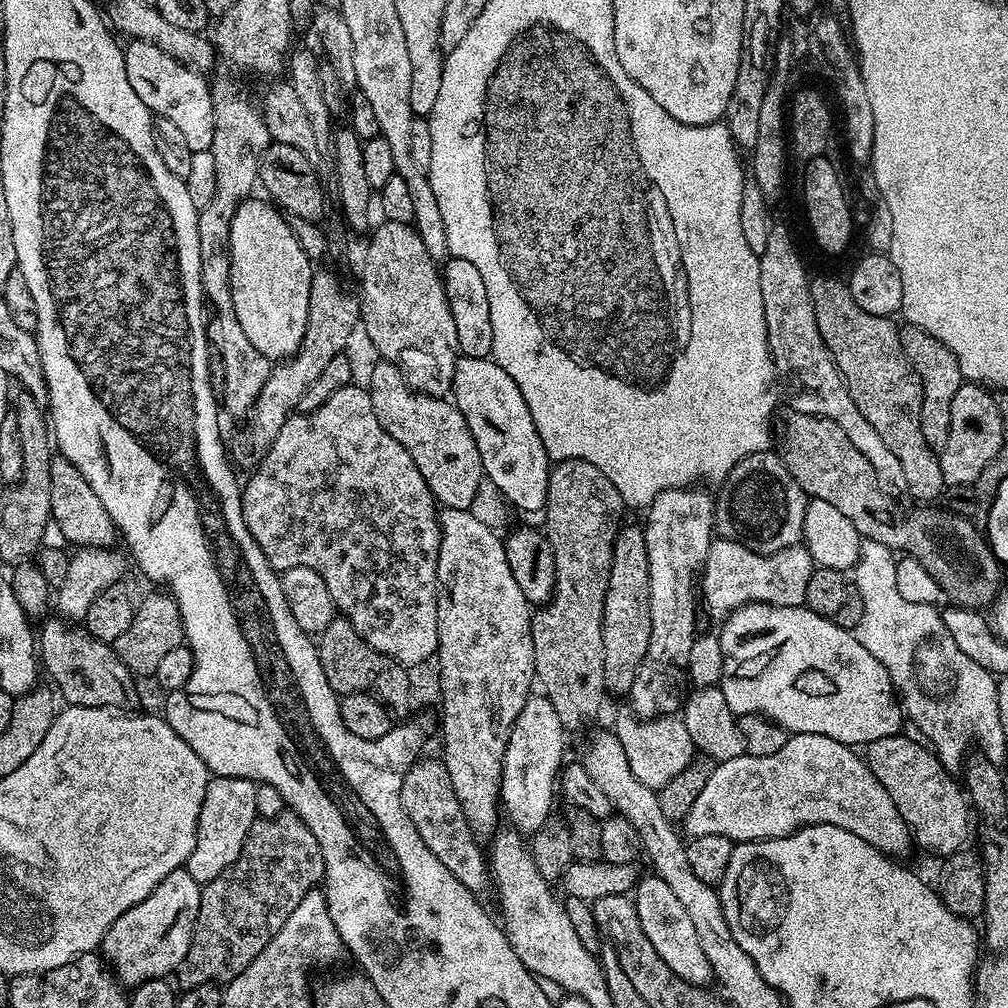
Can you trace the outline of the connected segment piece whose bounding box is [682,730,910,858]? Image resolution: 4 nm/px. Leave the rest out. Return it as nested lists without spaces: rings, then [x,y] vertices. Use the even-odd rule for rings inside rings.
[[[800,730],[789,735],[786,743],[777,752],[769,756],[749,756],[745,754],[738,758],[721,760],[713,767],[710,779],[706,781],[706,786],[702,786],[702,794],[698,794],[698,798],[694,798],[694,806],[690,806],[690,810],[684,815],[682,827],[688,831],[687,835],[689,837],[722,834],[734,842],[743,842],[745,840],[773,840],[779,836],[788,836],[800,828],[808,828],[811,824],[829,824],[830,826],[838,826],[842,830],[850,830],[850,834],[858,834],[858,838],[862,838],[862,842],[874,846],[888,858],[900,858],[898,856],[907,850],[908,844],[910,848],[910,837],[906,822],[898,814],[890,794],[886,794],[886,790],[878,782],[878,778],[874,778],[874,774],[868,769],[865,757],[861,753],[859,756],[856,752],[859,751],[855,747],[838,742],[832,736],[823,736],[807,730]]]

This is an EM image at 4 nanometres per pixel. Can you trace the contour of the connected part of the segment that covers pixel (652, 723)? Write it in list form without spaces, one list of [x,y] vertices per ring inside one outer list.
[[[627,715],[617,722],[616,728],[614,727],[614,735],[619,740],[626,756],[628,771],[639,784],[646,788],[659,790],[662,786],[666,786],[666,782],[670,782],[670,778],[674,778],[674,774],[686,770],[688,763],[694,759],[692,740],[688,736],[684,721],[680,718],[644,718],[639,720],[635,715]]]

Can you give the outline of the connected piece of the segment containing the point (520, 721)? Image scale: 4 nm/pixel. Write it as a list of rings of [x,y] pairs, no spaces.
[[[532,694],[524,703],[512,733],[503,745],[504,765],[500,775],[499,803],[508,800],[507,806],[502,808],[503,815],[508,816],[512,823],[509,825],[520,834],[537,832],[536,824],[543,826],[540,820],[548,822],[553,815],[552,786],[554,790],[562,768],[560,759],[564,756],[564,731],[566,726],[551,700],[543,694]]]

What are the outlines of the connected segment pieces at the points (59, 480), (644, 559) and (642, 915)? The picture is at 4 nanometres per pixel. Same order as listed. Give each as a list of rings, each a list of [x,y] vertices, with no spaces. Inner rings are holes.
[[[53,459],[50,463],[50,520],[56,528],[79,548],[107,548],[113,547],[118,538],[116,523],[106,514],[106,506],[98,499],[98,494],[90,490],[90,482],[82,478],[82,474],[69,460]]]
[[[625,523],[616,533],[612,564],[608,567],[608,593],[604,595],[602,618],[602,662],[609,693],[631,693],[636,668],[642,666],[650,646],[650,606],[648,605],[648,555],[643,527]]]
[[[648,874],[641,884],[637,883],[634,888],[634,903],[642,934],[646,936],[650,946],[654,946],[658,958],[666,962],[668,969],[682,978],[685,984],[691,984],[697,988],[703,987],[702,984],[708,980],[711,981],[713,973],[710,962],[707,961],[706,954],[699,946],[697,931],[694,930],[686,909],[678,902],[677,895],[663,881],[663,878]]]

